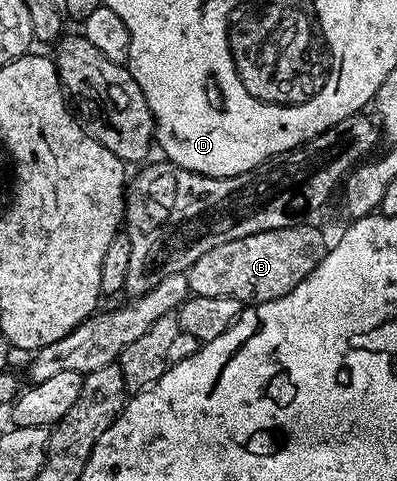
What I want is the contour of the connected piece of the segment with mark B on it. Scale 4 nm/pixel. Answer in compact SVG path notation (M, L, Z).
M298 221L291 227L283 229L267 229L263 233L251 233L251 237L239 237L235 241L227 241L223 245L215 245L195 265L191 265L187 272L189 277L189 290L199 297L231 297L242 305L266 303L283 297L299 281L303 281L319 265L325 255L327 242L321 236L317 227L312 227L309 221Z

